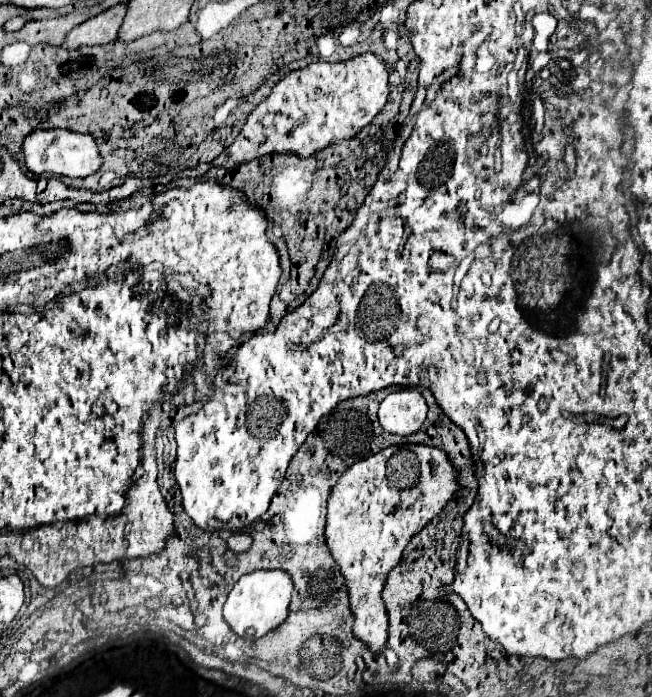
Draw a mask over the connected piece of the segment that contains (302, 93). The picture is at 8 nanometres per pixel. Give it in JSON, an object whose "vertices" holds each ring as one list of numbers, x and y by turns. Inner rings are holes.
{"vertices":[[360,54,346,62,312,62,302,70,288,72,248,116,238,140,226,150,220,166,234,168,266,154,314,156,332,142,354,138,368,126,388,100,388,70,374,54]]}

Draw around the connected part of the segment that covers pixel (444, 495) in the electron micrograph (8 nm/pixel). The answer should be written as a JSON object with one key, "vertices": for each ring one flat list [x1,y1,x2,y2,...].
{"vertices":[[398,444,388,446,356,464,352,464,332,488,328,498,328,520,326,520,326,544,332,558,338,562,340,572,346,578,350,612,354,614,354,636,364,642,374,654,380,654,388,642,388,616,380,590,388,570,402,558,402,550,418,530,422,530,456,494,456,470,448,462,448,456,440,448,424,444]]}

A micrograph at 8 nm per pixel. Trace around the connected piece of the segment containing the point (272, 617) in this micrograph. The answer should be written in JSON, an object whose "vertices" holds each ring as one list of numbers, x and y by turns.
{"vertices":[[256,570,242,576,236,586,230,590,228,600,224,604,224,620,226,624,246,640,258,640,268,632,276,630,288,618,292,594,292,578,284,570]]}

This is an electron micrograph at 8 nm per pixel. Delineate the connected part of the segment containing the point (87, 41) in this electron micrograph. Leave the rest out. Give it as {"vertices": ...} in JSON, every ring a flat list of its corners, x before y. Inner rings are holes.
{"vertices":[[116,4,110,10,76,26,66,38,68,50,76,50,80,46,94,46,94,44,112,42,118,36,118,28,126,16,126,10,128,10,128,4]]}

